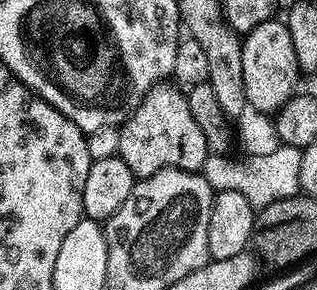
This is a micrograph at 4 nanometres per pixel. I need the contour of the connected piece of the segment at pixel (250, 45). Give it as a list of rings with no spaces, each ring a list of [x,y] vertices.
[[[278,18],[266,19],[252,31],[242,36],[243,52],[241,53],[241,70],[245,72],[245,97],[249,105],[260,111],[274,113],[285,106],[291,96],[296,94],[295,82],[301,78],[297,65],[297,53],[293,53],[293,40],[289,37],[286,22]]]

